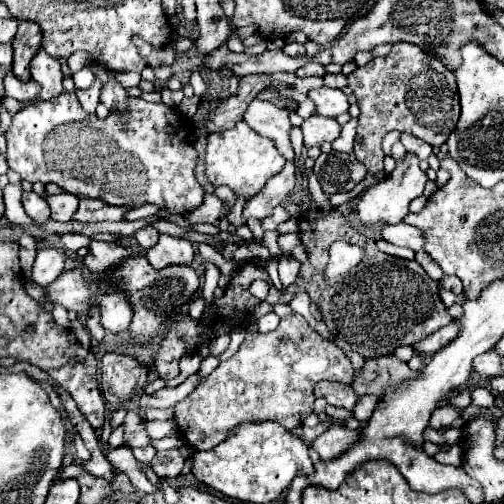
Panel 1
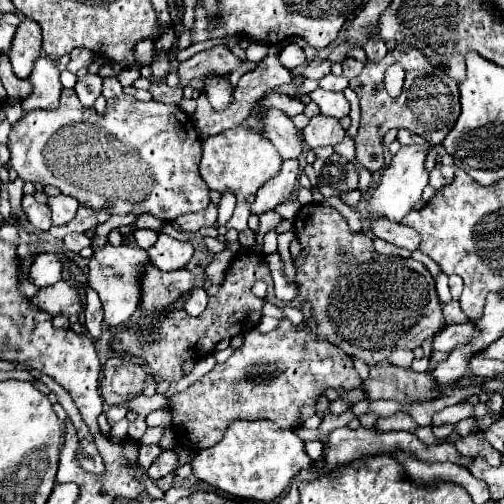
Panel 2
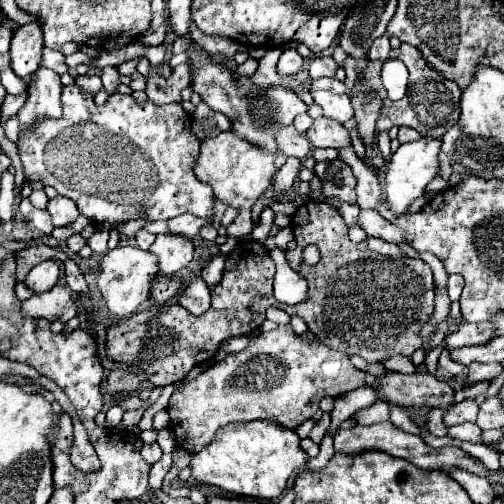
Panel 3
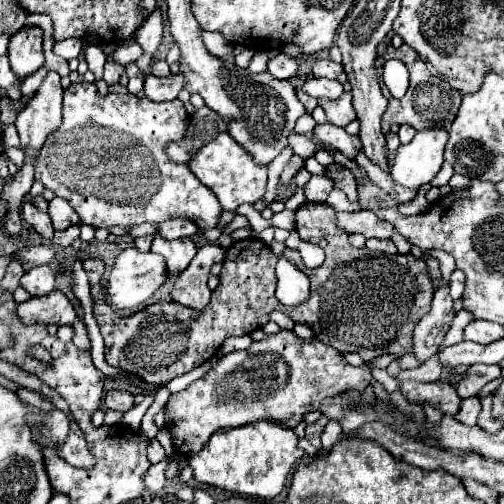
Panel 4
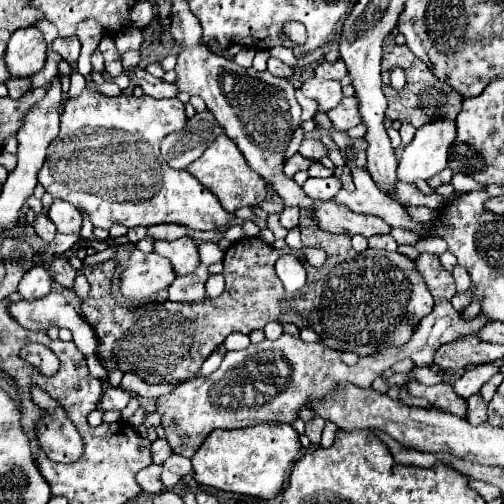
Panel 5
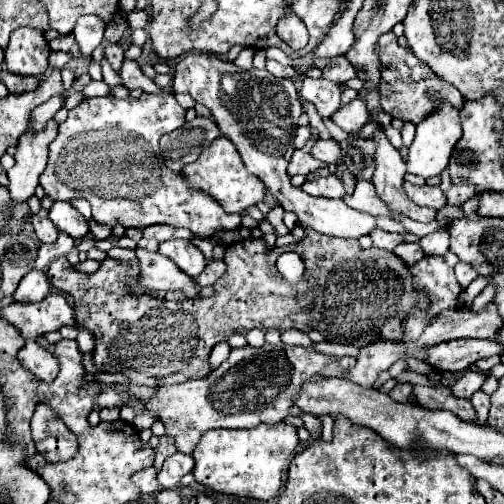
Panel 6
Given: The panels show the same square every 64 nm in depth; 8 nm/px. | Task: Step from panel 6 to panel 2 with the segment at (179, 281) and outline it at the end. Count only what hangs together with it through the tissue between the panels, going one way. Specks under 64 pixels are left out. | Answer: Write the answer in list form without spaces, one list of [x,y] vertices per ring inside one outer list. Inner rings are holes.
[[[106,244],[102,248],[94,248],[94,254],[88,262],[88,286],[94,288],[102,300],[104,308],[104,324],[108,328],[122,328],[128,324],[132,314],[138,308],[140,300],[140,286],[138,286],[138,276],[140,268],[148,262],[148,254],[142,248],[134,246],[112,246]]]

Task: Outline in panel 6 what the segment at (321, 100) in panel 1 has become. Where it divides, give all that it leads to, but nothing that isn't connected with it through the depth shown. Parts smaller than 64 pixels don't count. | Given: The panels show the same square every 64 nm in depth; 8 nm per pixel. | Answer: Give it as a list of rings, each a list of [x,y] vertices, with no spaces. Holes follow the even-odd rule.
[[[354,98],[352,102],[340,106],[332,116],[332,122],[346,132],[356,132],[368,122],[368,112],[362,98]]]

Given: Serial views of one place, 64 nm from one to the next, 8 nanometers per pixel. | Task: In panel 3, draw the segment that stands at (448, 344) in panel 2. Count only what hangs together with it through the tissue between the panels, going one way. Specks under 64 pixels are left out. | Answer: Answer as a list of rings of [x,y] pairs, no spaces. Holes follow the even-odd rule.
[[[462,322],[456,332],[444,336],[442,344],[446,350],[456,350],[464,346],[476,346],[476,344],[486,344],[492,338],[494,326],[490,322]]]

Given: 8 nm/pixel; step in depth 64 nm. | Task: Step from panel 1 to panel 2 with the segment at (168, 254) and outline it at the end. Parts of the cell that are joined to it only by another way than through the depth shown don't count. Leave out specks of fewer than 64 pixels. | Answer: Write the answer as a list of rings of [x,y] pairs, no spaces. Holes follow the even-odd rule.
[[[158,234],[158,242],[148,248],[150,262],[162,272],[184,268],[190,262],[192,254],[194,248],[190,242],[180,242],[168,234]]]

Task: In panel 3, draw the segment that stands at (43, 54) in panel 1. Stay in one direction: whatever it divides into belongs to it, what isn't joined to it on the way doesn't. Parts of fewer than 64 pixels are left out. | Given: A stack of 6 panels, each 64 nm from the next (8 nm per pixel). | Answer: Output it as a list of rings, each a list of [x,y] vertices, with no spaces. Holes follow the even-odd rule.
[[[38,68],[34,72],[34,78],[28,82],[26,104],[18,112],[20,128],[32,126],[36,120],[44,116],[60,118],[62,114],[60,92],[62,92],[60,76],[50,68]]]

